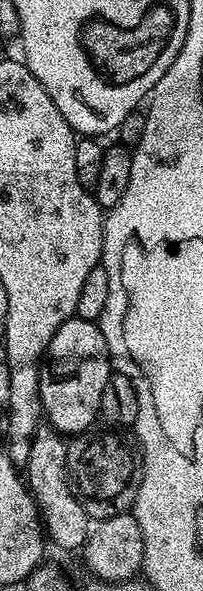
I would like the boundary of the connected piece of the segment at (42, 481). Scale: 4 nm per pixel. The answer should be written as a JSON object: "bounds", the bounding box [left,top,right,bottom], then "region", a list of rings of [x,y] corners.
{"bounds":[24,428,92,551],"region":[[[53,428],[39,429],[30,445],[28,460],[24,467],[24,481],[38,508],[45,537],[51,543],[54,541],[62,550],[81,551],[85,547],[86,541],[90,539],[92,519],[70,487],[66,471],[67,445],[67,439],[57,430]]]}

